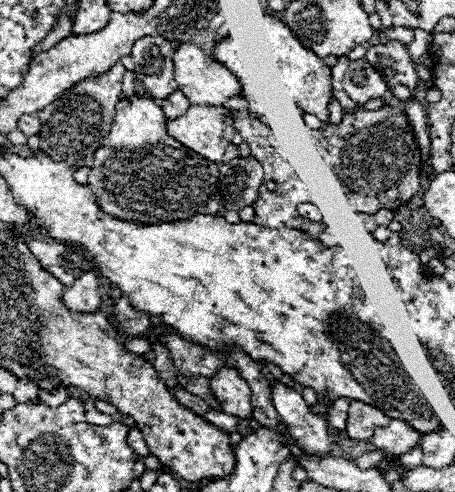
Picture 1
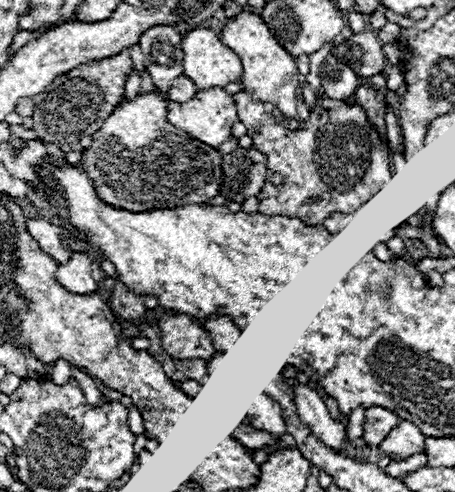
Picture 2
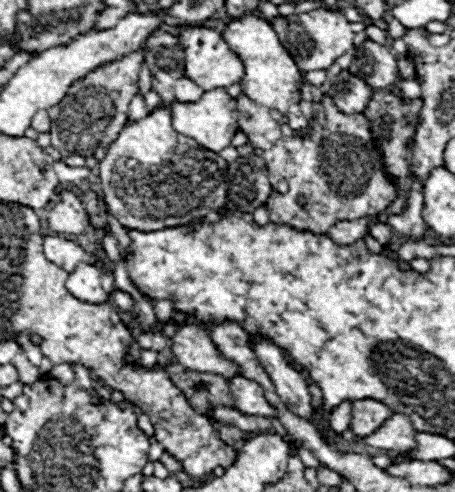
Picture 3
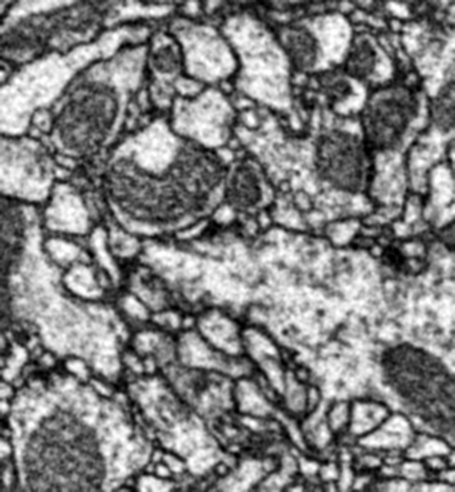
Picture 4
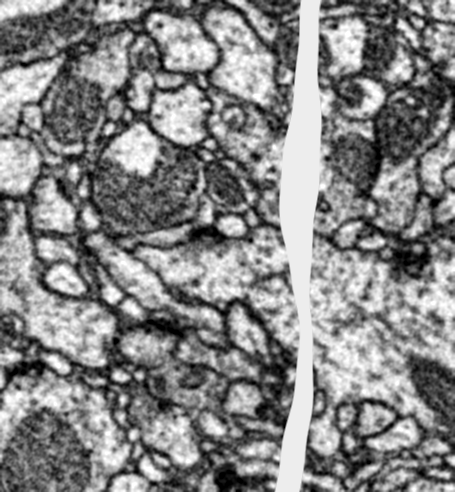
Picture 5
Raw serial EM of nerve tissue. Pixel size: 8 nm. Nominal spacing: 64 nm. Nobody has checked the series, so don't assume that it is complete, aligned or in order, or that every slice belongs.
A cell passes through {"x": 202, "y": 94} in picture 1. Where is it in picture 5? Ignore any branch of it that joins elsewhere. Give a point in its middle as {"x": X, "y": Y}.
{"x": 185, "y": 50}

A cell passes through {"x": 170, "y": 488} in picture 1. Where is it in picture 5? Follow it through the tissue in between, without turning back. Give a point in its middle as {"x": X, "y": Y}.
{"x": 125, "y": 490}

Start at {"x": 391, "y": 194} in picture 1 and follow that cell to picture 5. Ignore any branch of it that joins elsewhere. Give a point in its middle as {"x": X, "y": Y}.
{"x": 342, "y": 165}

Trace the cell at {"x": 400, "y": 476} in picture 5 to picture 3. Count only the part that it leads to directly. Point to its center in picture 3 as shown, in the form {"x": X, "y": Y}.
{"x": 418, "y": 473}

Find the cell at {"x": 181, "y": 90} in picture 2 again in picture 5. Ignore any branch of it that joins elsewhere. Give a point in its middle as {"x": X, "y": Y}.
{"x": 165, "y": 82}

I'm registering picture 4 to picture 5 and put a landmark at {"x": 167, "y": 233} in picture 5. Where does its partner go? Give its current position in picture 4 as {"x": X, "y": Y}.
{"x": 179, "y": 235}

